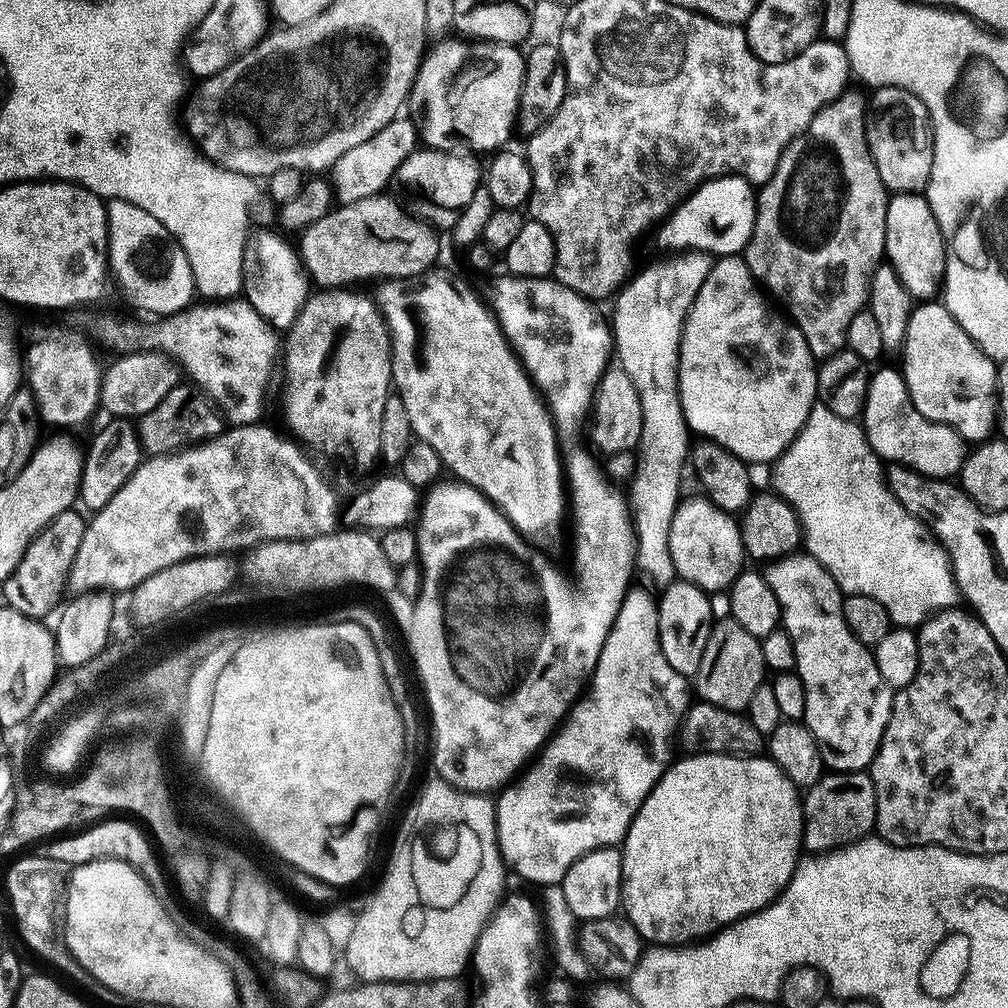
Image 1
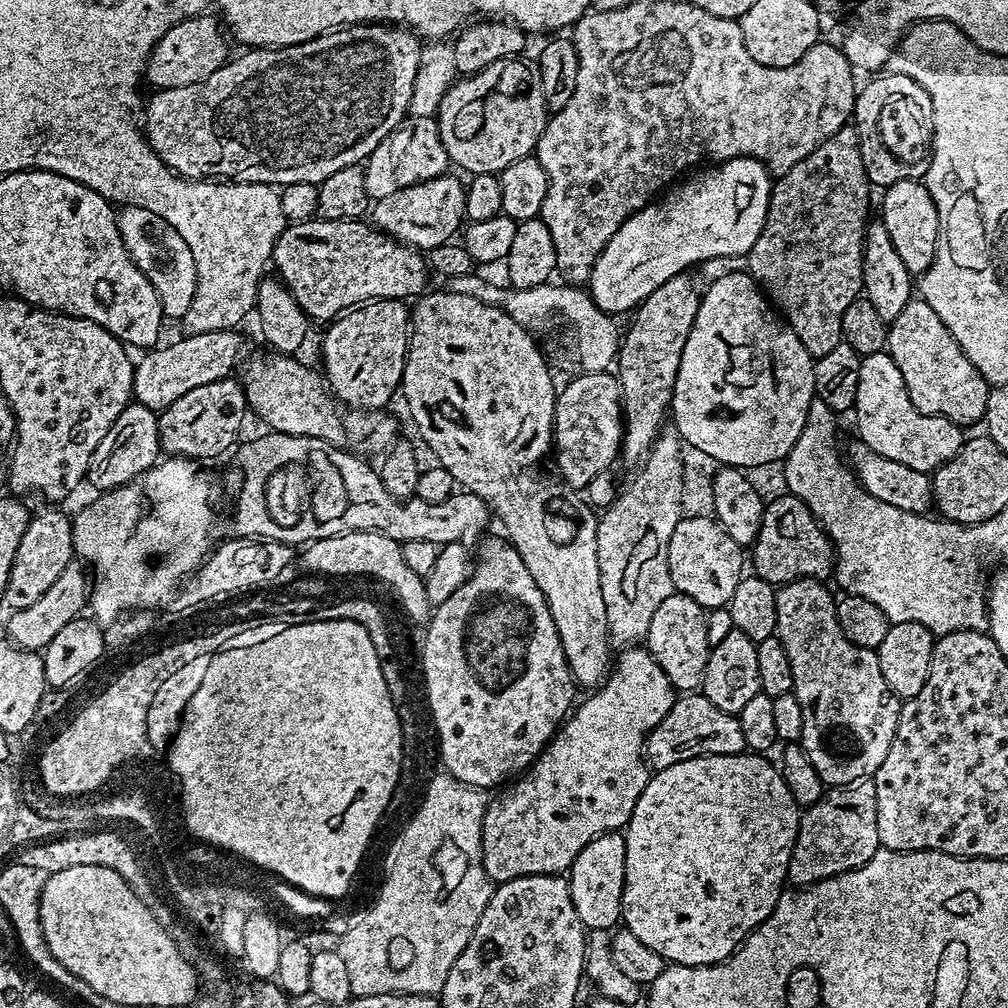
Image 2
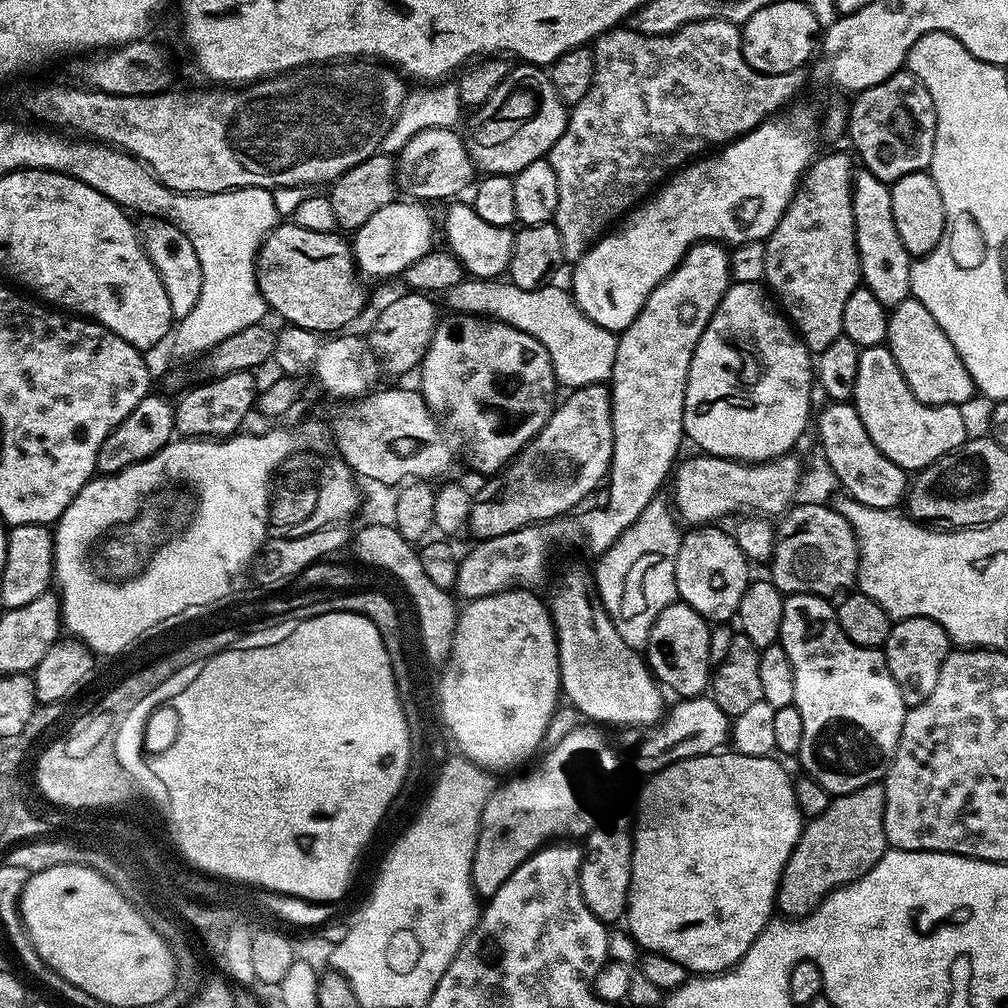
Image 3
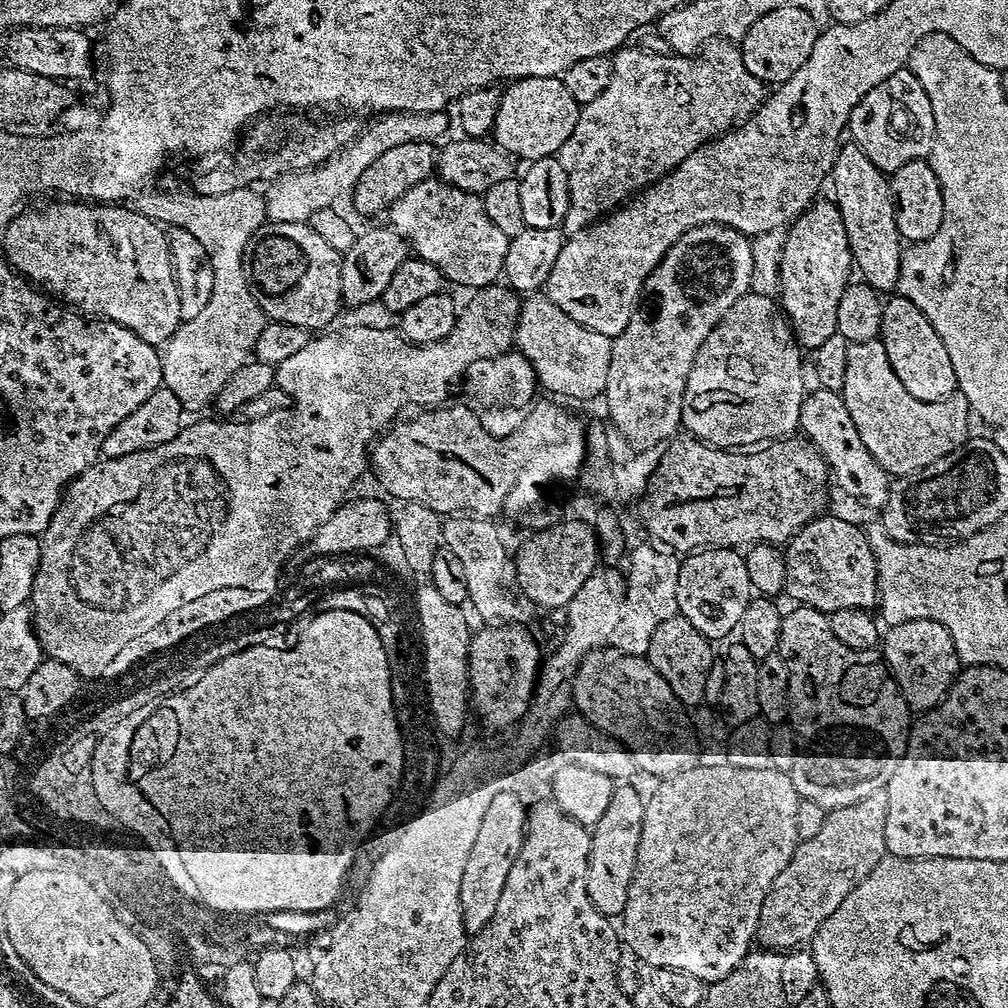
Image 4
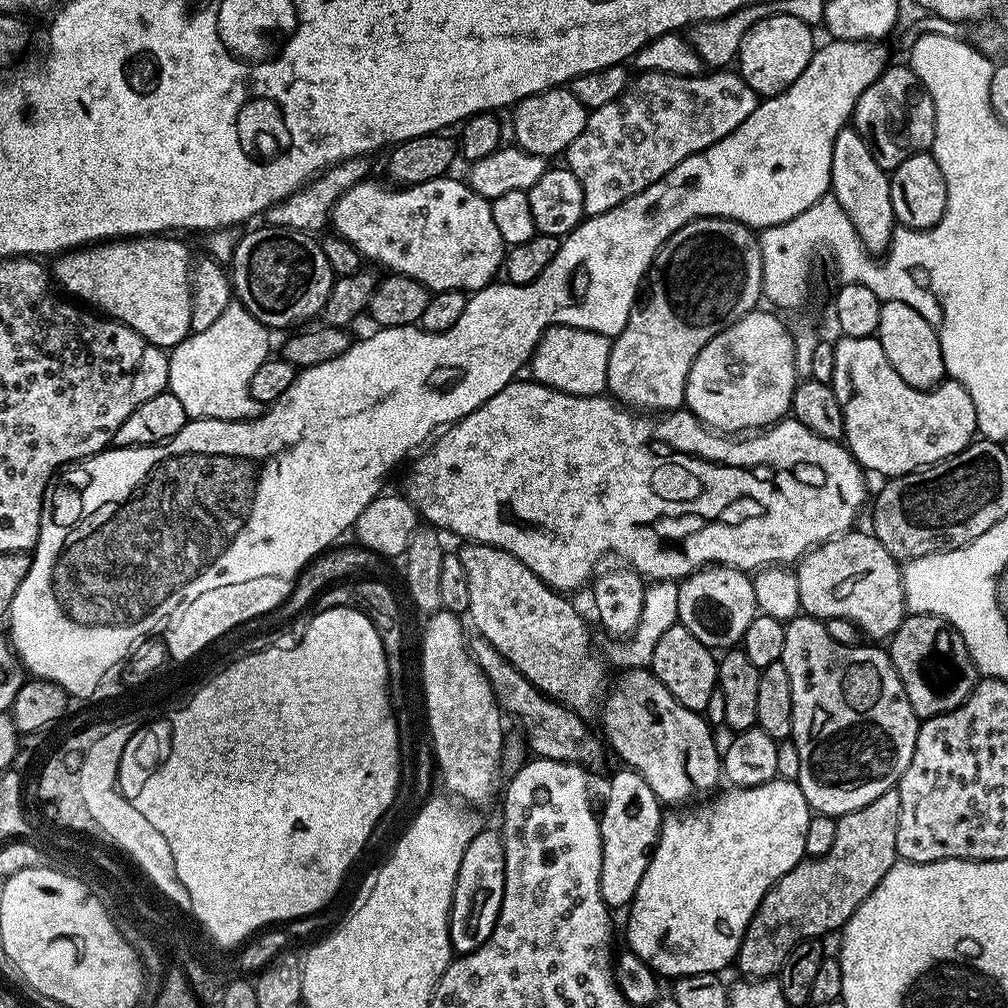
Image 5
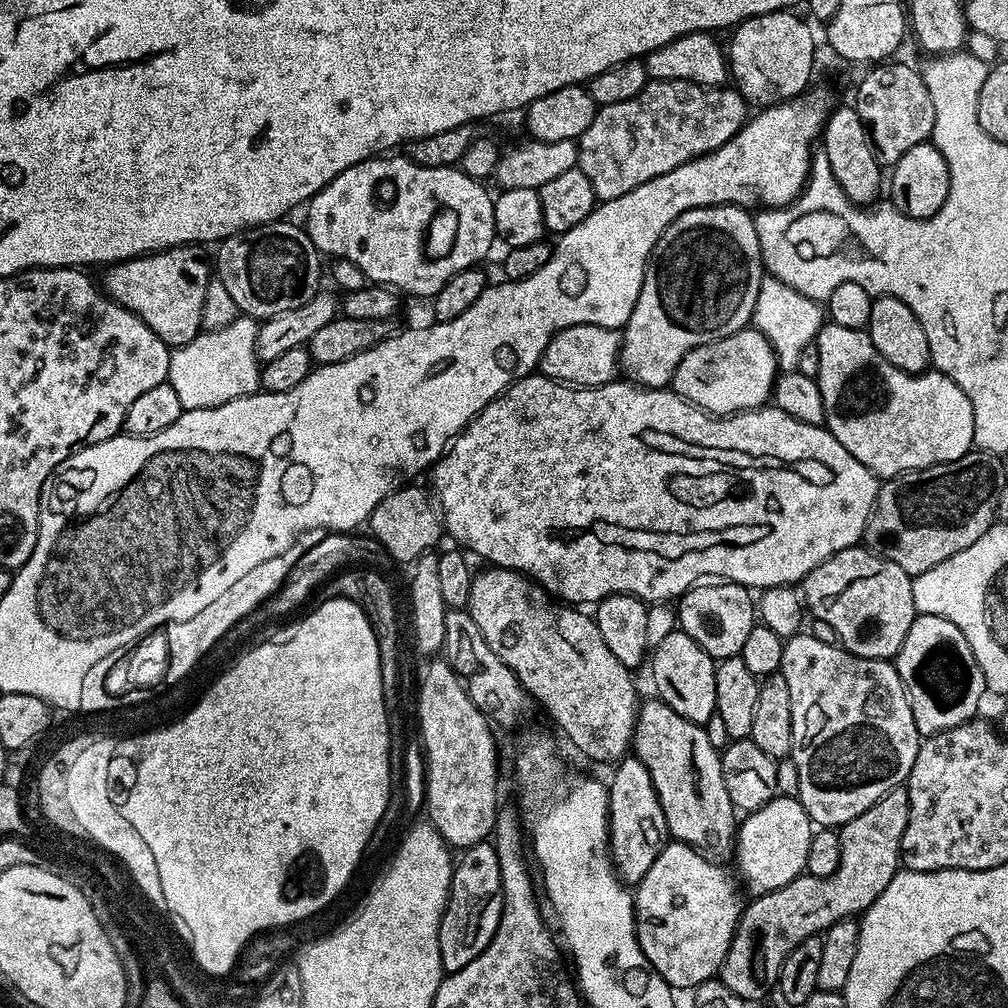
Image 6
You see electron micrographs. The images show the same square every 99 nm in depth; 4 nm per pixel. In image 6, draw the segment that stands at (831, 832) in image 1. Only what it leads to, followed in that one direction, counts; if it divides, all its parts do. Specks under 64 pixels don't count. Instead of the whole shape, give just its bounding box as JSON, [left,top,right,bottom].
[718,787,910,1002]

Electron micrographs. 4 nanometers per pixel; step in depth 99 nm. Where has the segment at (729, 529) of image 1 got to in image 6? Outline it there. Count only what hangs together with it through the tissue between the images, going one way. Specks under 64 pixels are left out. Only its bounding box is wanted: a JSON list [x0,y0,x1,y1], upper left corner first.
[679,582,754,662]

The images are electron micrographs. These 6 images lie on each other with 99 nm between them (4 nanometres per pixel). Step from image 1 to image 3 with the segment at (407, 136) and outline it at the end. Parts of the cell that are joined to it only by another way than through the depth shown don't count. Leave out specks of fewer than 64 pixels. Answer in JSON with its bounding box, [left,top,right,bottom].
[395,128,473,202]

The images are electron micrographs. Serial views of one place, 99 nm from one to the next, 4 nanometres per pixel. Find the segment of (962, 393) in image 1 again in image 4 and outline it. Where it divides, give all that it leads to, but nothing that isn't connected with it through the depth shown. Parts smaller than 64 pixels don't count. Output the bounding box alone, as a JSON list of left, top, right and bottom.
[878,294,957,402]

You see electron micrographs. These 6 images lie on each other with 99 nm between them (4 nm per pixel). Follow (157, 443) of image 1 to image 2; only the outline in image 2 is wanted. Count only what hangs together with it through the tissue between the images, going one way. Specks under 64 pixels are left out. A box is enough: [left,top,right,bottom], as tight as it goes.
[159,378,246,462]

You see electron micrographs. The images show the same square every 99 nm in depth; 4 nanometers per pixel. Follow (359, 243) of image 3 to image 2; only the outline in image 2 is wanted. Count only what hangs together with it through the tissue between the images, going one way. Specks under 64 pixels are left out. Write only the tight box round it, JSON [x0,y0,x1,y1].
[370,174,466,250]

